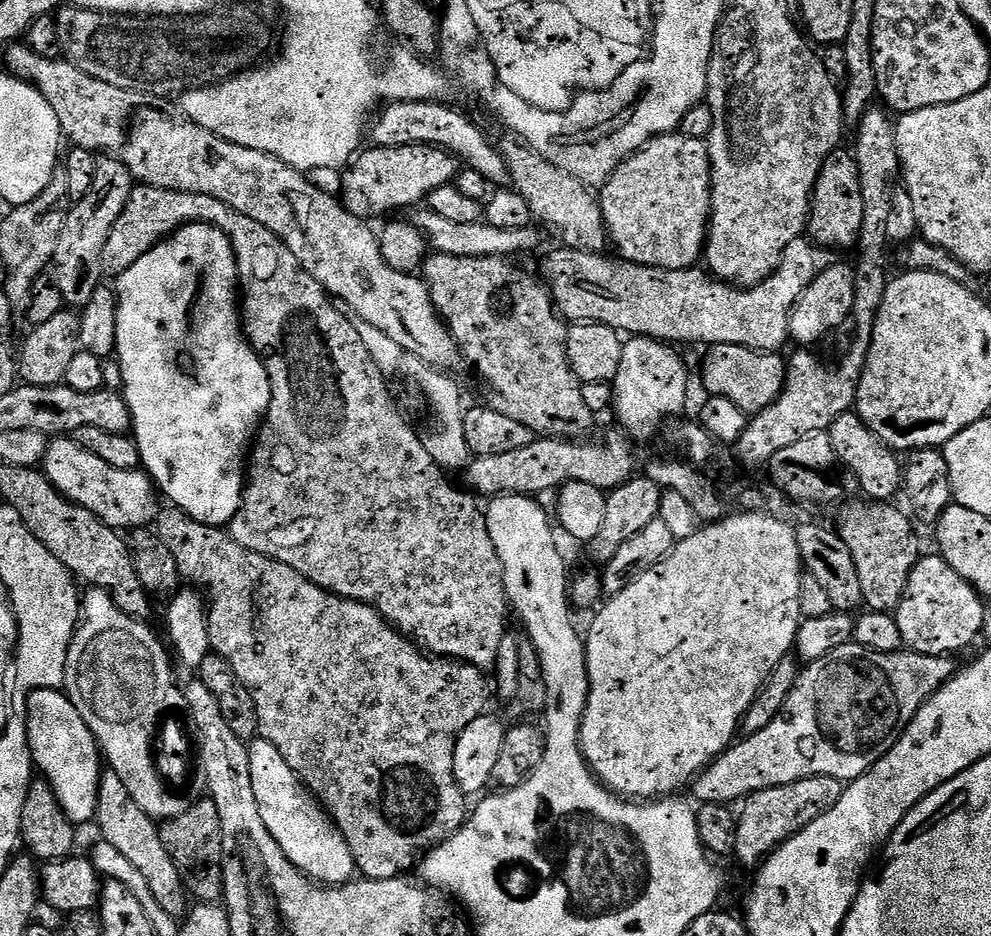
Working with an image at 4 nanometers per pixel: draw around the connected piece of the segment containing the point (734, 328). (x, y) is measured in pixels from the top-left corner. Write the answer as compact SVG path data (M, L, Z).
M807 235L794 238L794 242L790 242L790 246L786 248L786 254L782 258L782 262L774 270L774 274L770 274L770 278L766 278L758 286L753 288L738 288L734 284L725 284L723 280L716 279L715 276L709 274L703 267L693 266L683 268L682 270L666 270L665 268L647 268L641 264L629 264L623 259L615 258L611 260L608 254L598 252L583 252L577 248L557 247L557 252L552 252L544 260L544 276L543 283L547 284L548 291L552 293L552 303L556 306L556 311L564 317L565 321L575 322L578 324L601 324L602 326L610 326L615 328L621 334L627 334L629 337L648 336L652 340L661 342L671 342L673 345L680 344L704 344L703 346L711 346L713 344L725 344L726 346L742 346L749 348L755 352L775 352L781 351L780 347L784 343L789 343L790 333L792 330L792 312L796 309L798 298L802 298L802 294L814 282L814 278L818 278L818 274L822 274L826 270L833 268L838 263L838 256L831 248L821 248L815 244Z

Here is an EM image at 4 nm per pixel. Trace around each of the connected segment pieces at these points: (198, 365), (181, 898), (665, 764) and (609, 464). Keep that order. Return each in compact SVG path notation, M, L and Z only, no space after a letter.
M187 224L172 233L167 240L154 245L130 270L126 270L118 278L118 299L120 305L116 311L118 318L118 338L115 355L120 356L120 376L124 379L122 395L132 415L132 432L138 450L143 471L152 477L157 489L175 507L181 508L192 520L209 524L215 528L231 524L240 508L240 500L244 496L246 483L246 457L249 445L253 443L258 429L270 406L270 378L266 374L266 366L261 362L242 327L242 312L238 307L238 277L236 274L236 255L230 246L228 236L221 228L209 224Z
M111 770L101 771L98 786L98 806L96 807L95 827L100 827L99 839L115 847L146 878L147 885L155 901L166 913L175 918L187 917L190 911L190 897L180 877L180 868L170 858L170 850L160 837L157 821L134 802L130 790L122 783L122 778Z
M767 511L745 512L740 516L725 515L714 524L704 524L692 537L679 541L669 556L658 561L646 574L642 574L626 590L611 597L599 609L600 613L588 628L588 640L584 644L584 663L588 670L588 701L583 716L578 720L578 743L584 761L592 769L592 775L610 792L621 798L631 798L636 802L651 802L657 798L668 798L679 788L687 789L696 777L737 739L741 731L744 715L762 690L766 678L793 651L796 635L800 629L800 591L806 575L804 561L800 558L800 547L796 528L776 516L768 516Z
M615 431L605 438L604 444L584 444L588 442L563 438L536 438L530 446L522 446L522 450L510 450L506 454L486 454L469 459L466 469L469 484L467 487L484 498L536 498L541 495L539 492L548 492L551 488L559 490L570 482L586 482L601 490L621 488L626 481L633 479L636 456L632 453L633 441L623 431Z

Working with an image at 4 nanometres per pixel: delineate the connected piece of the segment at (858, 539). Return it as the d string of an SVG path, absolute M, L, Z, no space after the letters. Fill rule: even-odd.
M859 499L843 505L838 531L850 550L850 558L854 558L854 566L858 566L865 605L873 612L895 613L906 590L906 582L920 561L920 540L912 529L913 521L907 511L899 512L892 502Z

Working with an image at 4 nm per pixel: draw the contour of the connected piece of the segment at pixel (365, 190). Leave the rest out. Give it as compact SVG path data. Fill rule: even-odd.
M433 144L397 148L372 146L369 149L369 152L361 151L343 173L343 206L350 210L350 214L365 222L375 221L375 216L384 216L387 212L400 212L403 208L415 209L419 200L420 203L427 201L431 192L451 185L458 175L456 157L444 148L435 148Z

